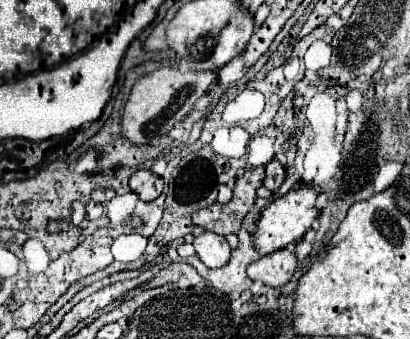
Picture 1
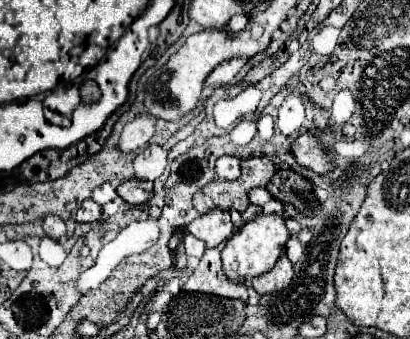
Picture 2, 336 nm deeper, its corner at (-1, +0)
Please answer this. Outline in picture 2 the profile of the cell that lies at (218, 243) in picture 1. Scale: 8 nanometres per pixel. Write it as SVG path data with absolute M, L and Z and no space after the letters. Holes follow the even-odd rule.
M214 208L208 214L202 214L196 220L192 220L188 224L188 232L192 236L204 240L208 248L216 248L232 236L234 224L230 220L230 212Z

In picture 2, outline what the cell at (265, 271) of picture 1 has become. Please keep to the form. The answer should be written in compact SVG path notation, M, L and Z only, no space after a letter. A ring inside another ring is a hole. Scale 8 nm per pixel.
M282 256L270 272L252 278L252 280L250 280L250 286L252 286L258 294L272 294L272 292L276 292L276 290L286 288L286 286L292 282L292 276L294 276L294 272L292 272L292 262L290 262L286 256Z

